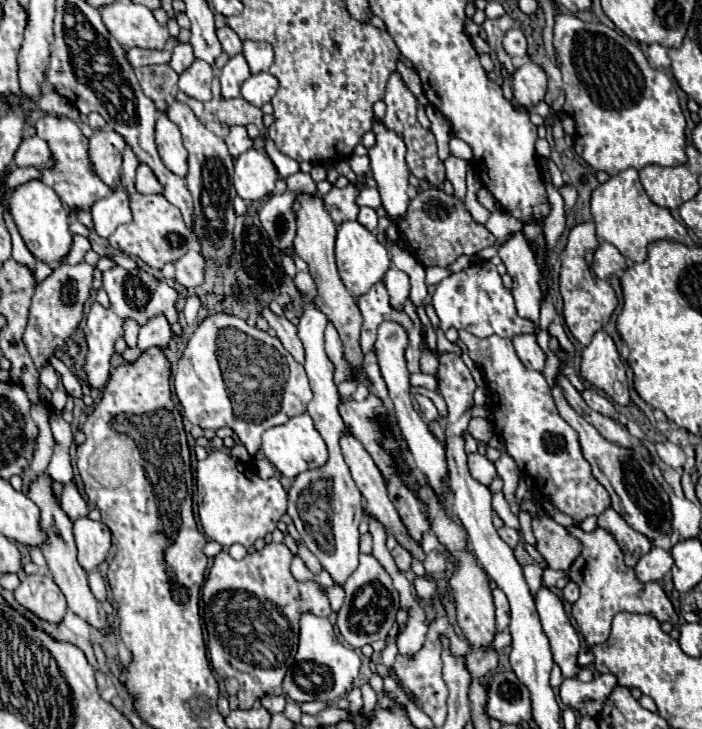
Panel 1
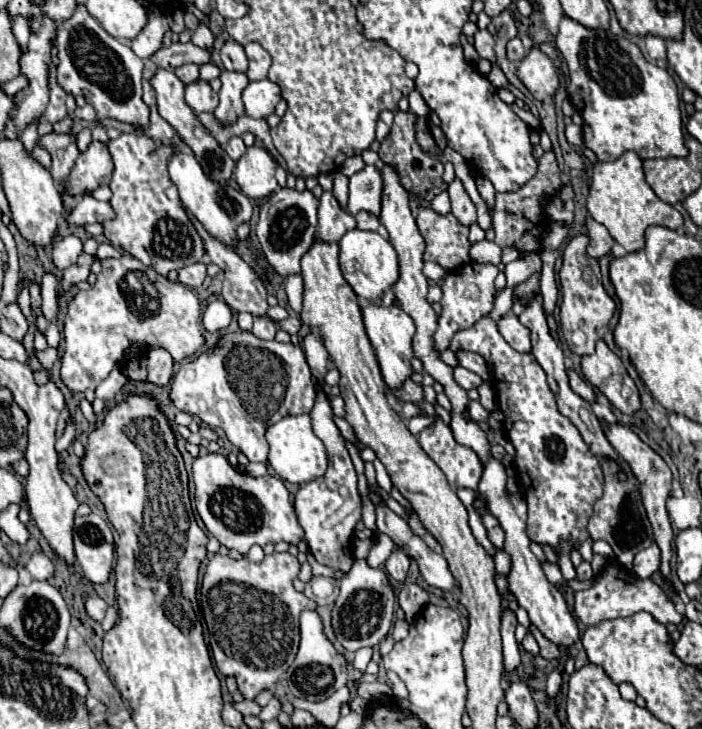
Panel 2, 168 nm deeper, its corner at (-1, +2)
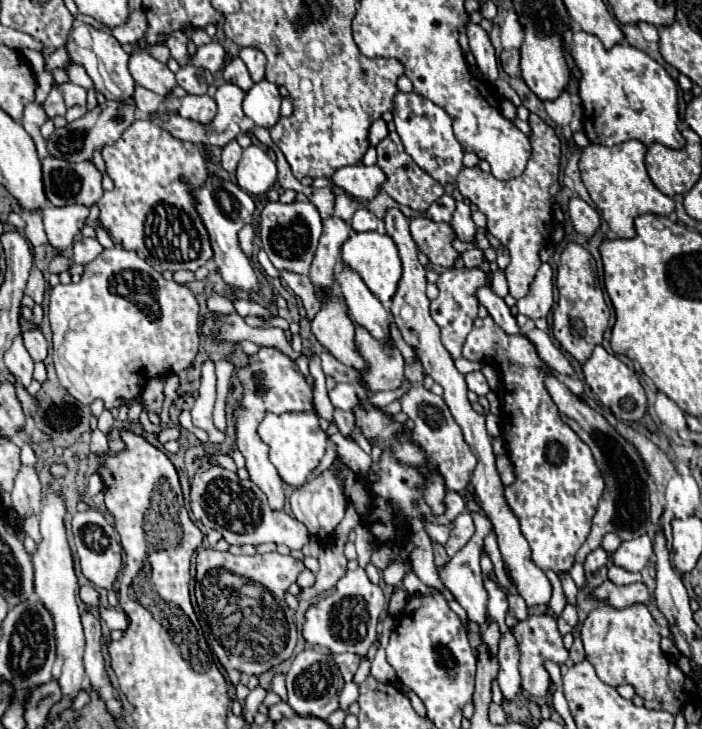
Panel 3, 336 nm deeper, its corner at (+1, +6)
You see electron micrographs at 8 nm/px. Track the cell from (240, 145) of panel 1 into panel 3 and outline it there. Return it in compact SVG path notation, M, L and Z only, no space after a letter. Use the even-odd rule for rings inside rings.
M231 141L229 145L223 147L223 153L221 153L221 165L223 165L225 171L235 173L235 167L237 167L237 163L239 163L239 159L241 159L241 151L243 151L243 149L239 147L237 141Z

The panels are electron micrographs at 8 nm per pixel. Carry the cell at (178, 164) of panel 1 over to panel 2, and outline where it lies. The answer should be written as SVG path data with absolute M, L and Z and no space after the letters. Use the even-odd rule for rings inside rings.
M175 149L169 159L169 177L179 189L179 197L185 203L185 207L205 225L205 229L215 235L219 241L223 241L227 247L235 249L237 245L237 225L243 221L249 221L253 215L251 201L233 185L217 185L213 183L197 163L197 159L181 149Z

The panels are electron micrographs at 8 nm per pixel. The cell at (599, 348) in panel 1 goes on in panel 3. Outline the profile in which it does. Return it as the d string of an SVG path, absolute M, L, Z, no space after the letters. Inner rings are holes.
M597 345L593 349L593 355L583 363L583 375L585 375L585 383L591 387L591 391L599 397L599 401L603 405L607 405L613 411L613 415L617 419L633 423L633 421L639 421L645 415L645 411L647 411L647 395L645 395L645 389L641 387L635 371L631 371L615 355L607 353L601 345Z

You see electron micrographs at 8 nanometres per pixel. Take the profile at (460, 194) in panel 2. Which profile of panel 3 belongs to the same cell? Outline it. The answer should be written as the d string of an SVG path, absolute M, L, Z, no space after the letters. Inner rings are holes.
M463 201L457 203L457 211L453 215L451 225L453 225L453 231L455 231L459 241L473 241L475 239L477 227L475 227L475 223L471 219L471 209L469 209L467 203L463 203Z

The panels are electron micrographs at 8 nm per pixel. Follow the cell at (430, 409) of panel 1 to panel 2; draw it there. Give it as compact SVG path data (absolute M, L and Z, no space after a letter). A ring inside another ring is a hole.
M407 379L397 393L393 393L393 391L387 389L387 395L395 395L399 401L413 401L413 403L421 403L425 399L423 387L419 383L415 383L413 379Z

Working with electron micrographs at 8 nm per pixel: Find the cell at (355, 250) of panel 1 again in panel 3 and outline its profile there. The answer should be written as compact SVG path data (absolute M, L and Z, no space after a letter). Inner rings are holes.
M377 231L355 233L353 237L349 237L343 243L341 259L343 259L343 263L353 267L361 275L361 279L365 281L369 291L381 303L387 303L387 301L393 299L393 295L395 295L397 287L399 287L399 279L401 279L401 259L399 259L397 247L395 247L395 243L393 243L393 239L389 235L379 235Z

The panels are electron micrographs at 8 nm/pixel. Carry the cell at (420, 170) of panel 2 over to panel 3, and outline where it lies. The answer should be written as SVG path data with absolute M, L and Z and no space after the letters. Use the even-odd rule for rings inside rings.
M391 131L383 141L379 141L377 145L377 165L381 167L381 171L385 173L385 183L381 187L381 191L385 191L391 199L395 199L399 205L405 205L417 213L425 213L427 207L431 203L435 203L435 199L445 195L445 189L431 179L405 151L399 135L395 131Z

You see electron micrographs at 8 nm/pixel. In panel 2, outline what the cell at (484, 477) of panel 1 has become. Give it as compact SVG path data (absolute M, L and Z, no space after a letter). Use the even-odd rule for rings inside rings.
M441 419L419 433L419 445L437 463L453 487L477 489L485 465L473 449L459 445L453 439L453 433L447 431L447 425Z

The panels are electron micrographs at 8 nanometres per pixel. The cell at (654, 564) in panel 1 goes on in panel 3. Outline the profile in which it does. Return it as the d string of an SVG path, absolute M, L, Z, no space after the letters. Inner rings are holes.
M641 535L639 539L623 541L621 547L611 555L613 563L627 569L627 571L643 571L653 555L653 543L647 535Z

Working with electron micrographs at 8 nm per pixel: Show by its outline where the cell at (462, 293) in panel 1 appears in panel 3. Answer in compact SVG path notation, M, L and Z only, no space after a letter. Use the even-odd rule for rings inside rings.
M449 269L445 273L441 273L441 277L437 279L437 287L439 287L439 297L431 301L431 317L433 321L439 325L441 329L441 343L445 345L445 349L451 353L453 359L459 359L461 355L461 347L463 347L463 339L469 335L471 331L471 323L477 319L477 299L475 299L475 291L487 285L485 279L485 271L483 269Z

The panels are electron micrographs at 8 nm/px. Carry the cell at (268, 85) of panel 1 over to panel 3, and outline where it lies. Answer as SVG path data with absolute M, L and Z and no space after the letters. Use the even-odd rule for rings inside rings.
M267 79L253 85L251 91L247 91L243 99L243 111L249 119L255 121L255 125L271 129L279 121L279 107L281 107L281 95L277 91L277 85L269 83Z

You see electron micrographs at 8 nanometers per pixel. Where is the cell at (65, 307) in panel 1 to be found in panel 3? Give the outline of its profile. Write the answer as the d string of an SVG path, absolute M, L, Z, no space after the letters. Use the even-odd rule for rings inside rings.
M89 237L89 239L79 239L79 241L75 241L75 245L73 245L73 253L75 253L75 255L73 255L73 261L85 265L85 263L93 261L101 251L103 251L103 247L101 247L101 243L99 243L97 239L93 239L93 237Z

